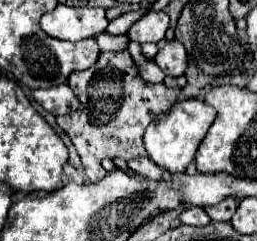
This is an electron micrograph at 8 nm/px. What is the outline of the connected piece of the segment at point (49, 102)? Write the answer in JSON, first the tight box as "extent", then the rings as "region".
{"extent":[33,84,79,116],"region":[[[61,84],[55,88],[45,88],[45,90],[43,88],[35,90],[33,98],[53,116],[69,114],[79,108],[79,100],[77,100],[75,92],[71,88],[67,88],[67,84]]]}

